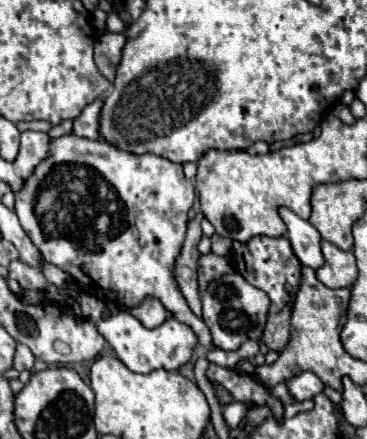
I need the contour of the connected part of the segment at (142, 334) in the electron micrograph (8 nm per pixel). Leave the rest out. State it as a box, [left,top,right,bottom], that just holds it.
[78,293,196,373]

